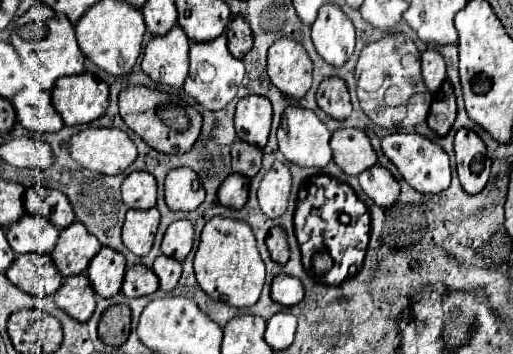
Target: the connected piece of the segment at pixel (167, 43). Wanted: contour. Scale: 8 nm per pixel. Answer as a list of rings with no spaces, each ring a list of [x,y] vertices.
[[[172,27],[168,35],[152,37],[142,57],[142,69],[156,83],[182,87],[188,75],[188,37],[182,27]]]

